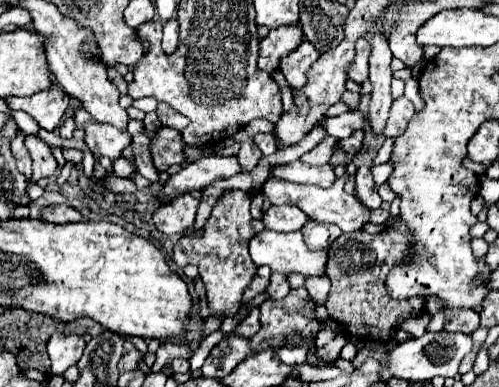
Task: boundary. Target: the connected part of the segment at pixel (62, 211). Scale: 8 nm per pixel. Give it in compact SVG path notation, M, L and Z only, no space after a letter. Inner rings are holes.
M56 203L56 205L48 205L40 211L42 219L48 221L48 223L74 223L74 221L82 221L84 217L72 209L70 205L66 203Z

